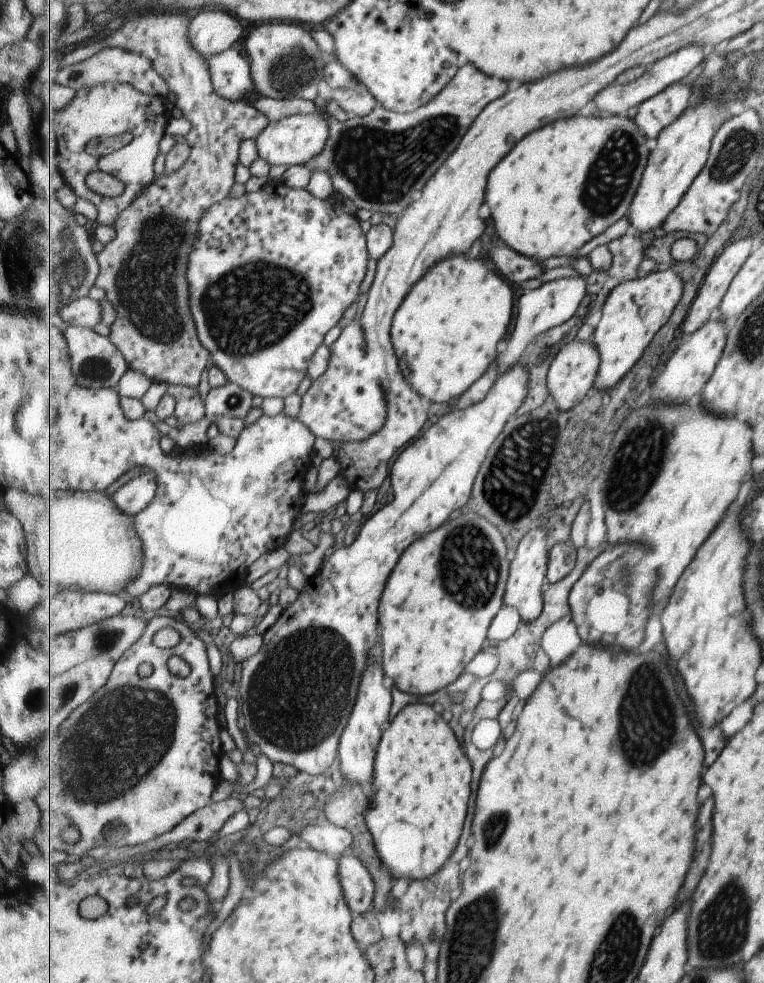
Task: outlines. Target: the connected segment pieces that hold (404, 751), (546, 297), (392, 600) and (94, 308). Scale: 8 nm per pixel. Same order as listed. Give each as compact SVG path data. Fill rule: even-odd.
M415 701L407 705L391 721L382 734L375 762L375 796L373 806L366 814L366 821L385 866L395 879L407 878L421 881L433 877L453 854L457 838L463 834L465 818L471 800L471 774L473 764L463 752L463 746L443 716L435 712L433 705Z
M577 274L573 278L557 279L544 283L537 289L521 293L515 326L513 326L513 330L507 339L506 349L500 352L496 360L499 377L507 374L515 365L520 364L527 352L527 348L537 340L541 333L562 325L575 316L587 294L587 281L587 277L583 279Z
M475 512L463 514L459 518L453 518L451 522L447 522L447 526L441 526L439 530L431 532L427 538L421 538L419 542L415 542L415 546L410 546L402 554L401 562L398 562L399 566L394 568L394 572L391 573L390 580L386 584L386 590L382 594L381 608L383 610L378 610L382 664L384 665L386 676L395 680L394 685L397 684L401 690L412 695L428 695L441 690L441 688L447 688L447 686L457 681L459 676L462 676L461 674L466 672L470 662L479 653L483 652L489 627L499 610L501 610L501 607L505 604L504 598L506 596L508 577L510 576L511 559L509 546L503 534L491 522L487 522L487 518L483 518L483 516L475 514Z
M78 298L60 310L57 320L63 325L95 328L106 319L101 302L93 298Z

